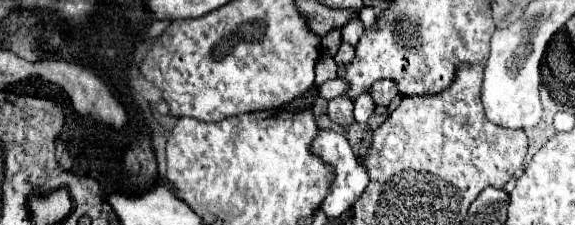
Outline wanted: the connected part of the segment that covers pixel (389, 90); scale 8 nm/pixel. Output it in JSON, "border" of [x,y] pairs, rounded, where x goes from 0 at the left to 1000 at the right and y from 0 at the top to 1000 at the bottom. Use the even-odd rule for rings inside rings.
{"border":[[[664,351],[664,360],[654,360],[647,387],[643,387],[643,413],[647,413],[647,431],[650,431],[650,458],[654,467],[668,467],[668,476],[675,476],[678,458],[682,458],[682,440],[689,440],[696,413],[692,413],[692,387],[689,387],[689,369],[685,360],[671,360],[671,351]]]}

